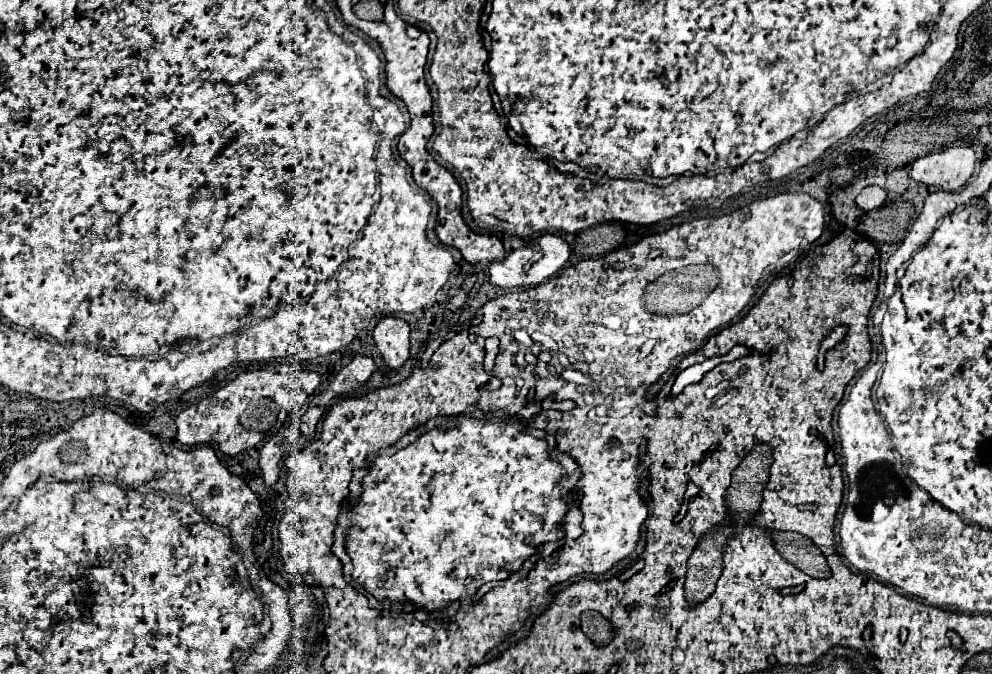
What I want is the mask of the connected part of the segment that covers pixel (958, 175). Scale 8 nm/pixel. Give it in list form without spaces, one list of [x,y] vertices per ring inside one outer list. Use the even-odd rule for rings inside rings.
[[[950,146],[918,158],[910,168],[910,176],[928,186],[938,186],[942,190],[958,190],[972,176],[974,164],[976,154],[970,146]]]

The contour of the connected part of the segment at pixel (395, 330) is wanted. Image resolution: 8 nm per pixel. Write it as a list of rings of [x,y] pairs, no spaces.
[[[382,318],[374,328],[374,342],[384,362],[398,370],[410,356],[410,326],[402,318]]]

